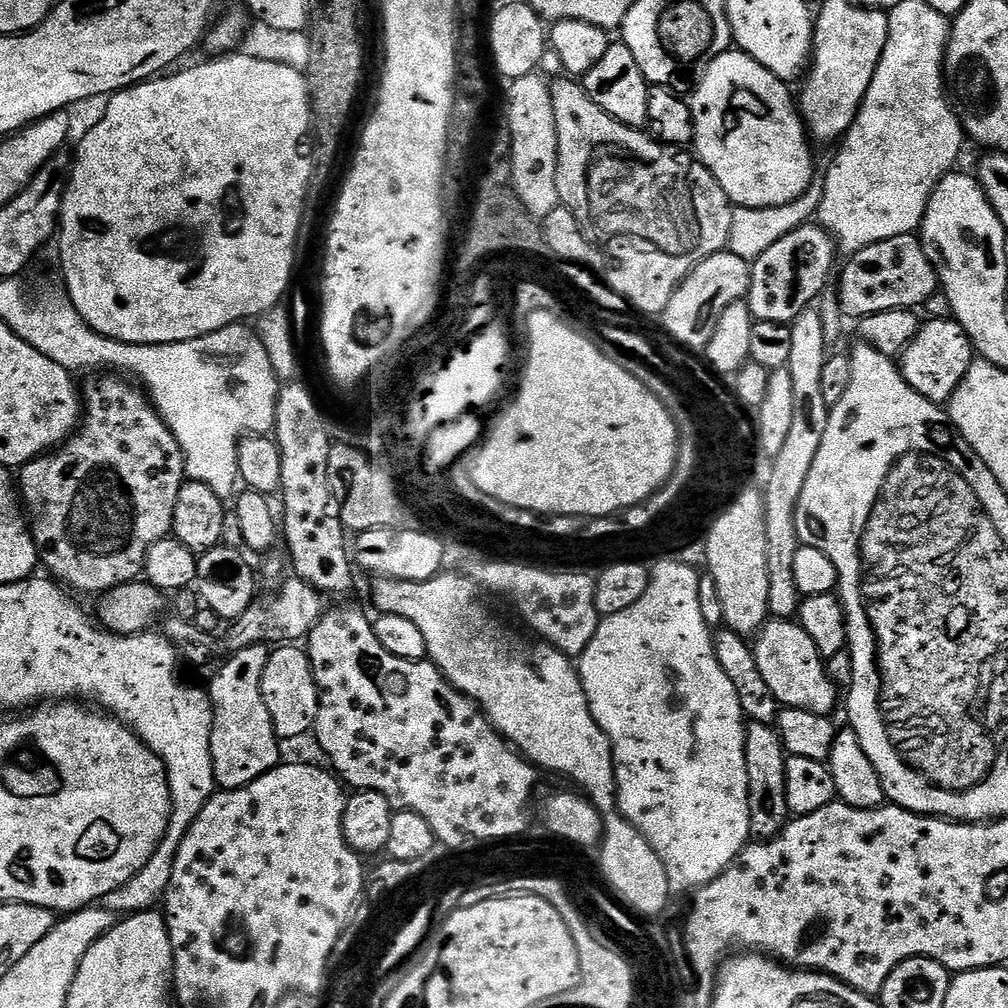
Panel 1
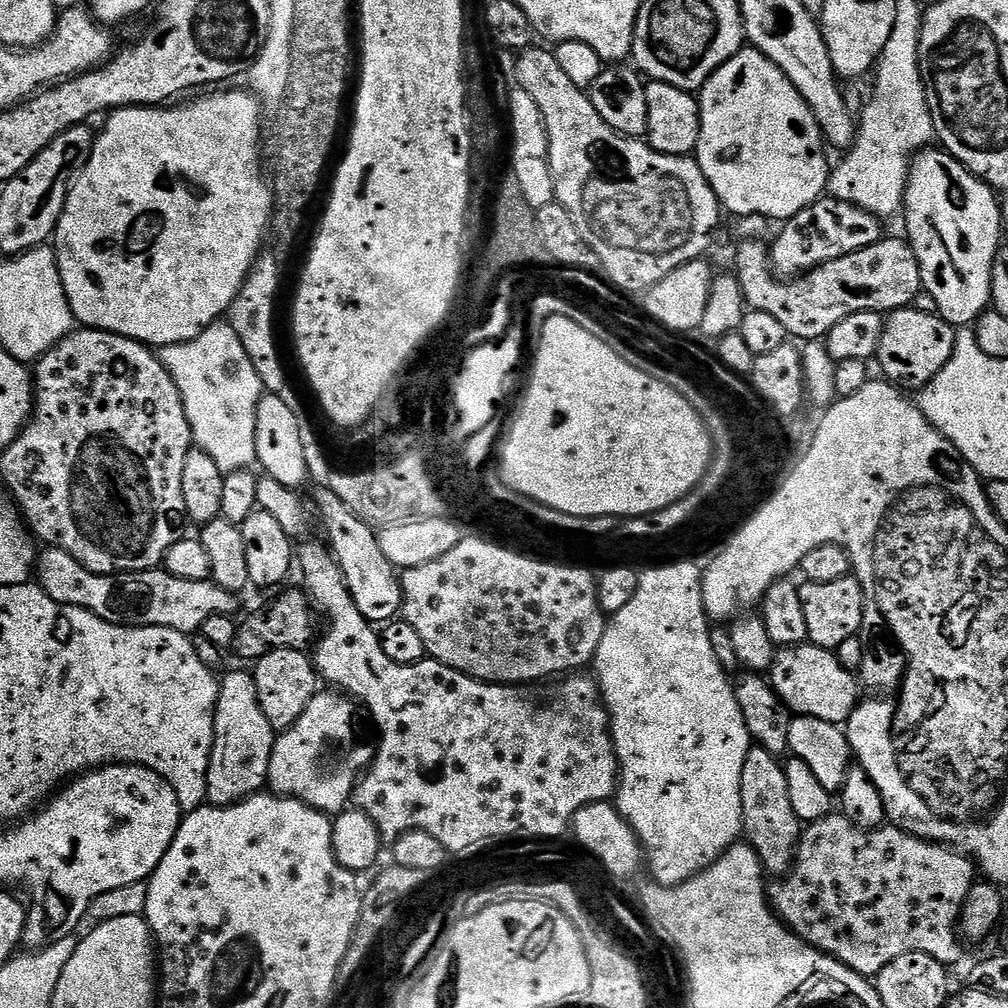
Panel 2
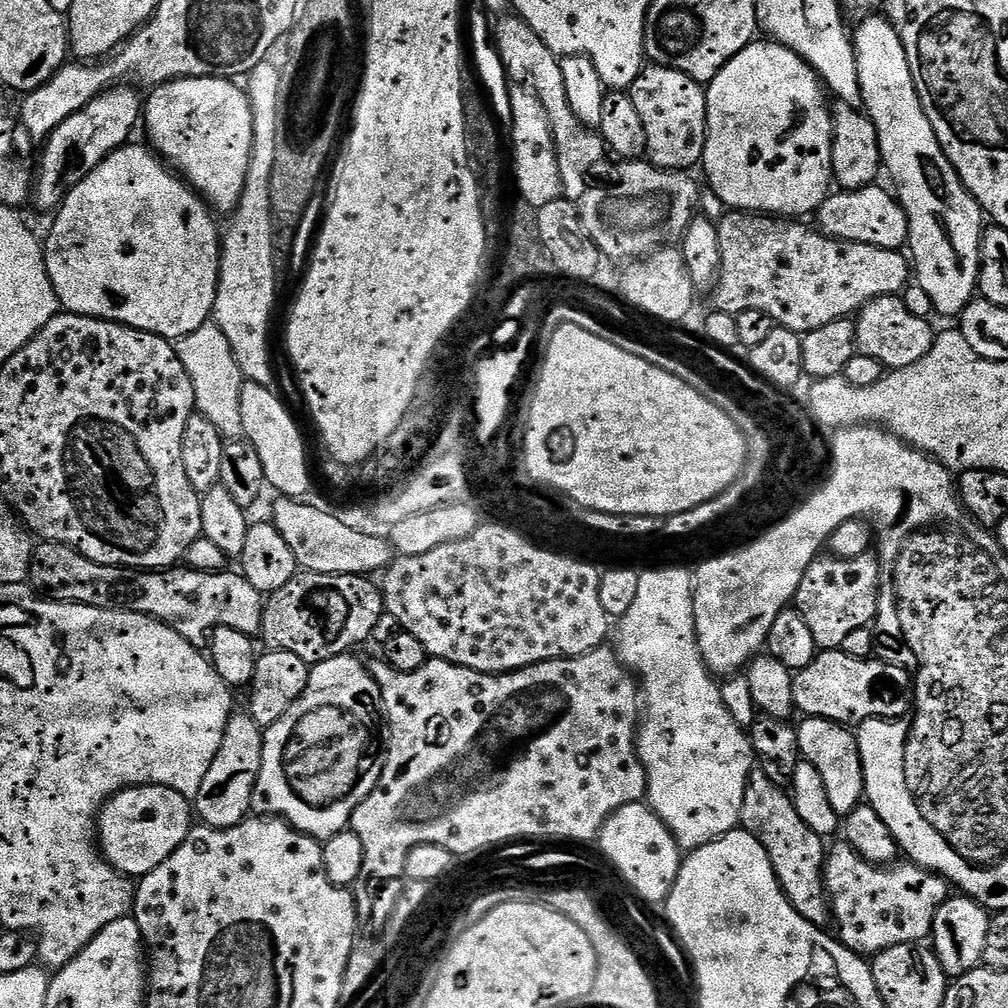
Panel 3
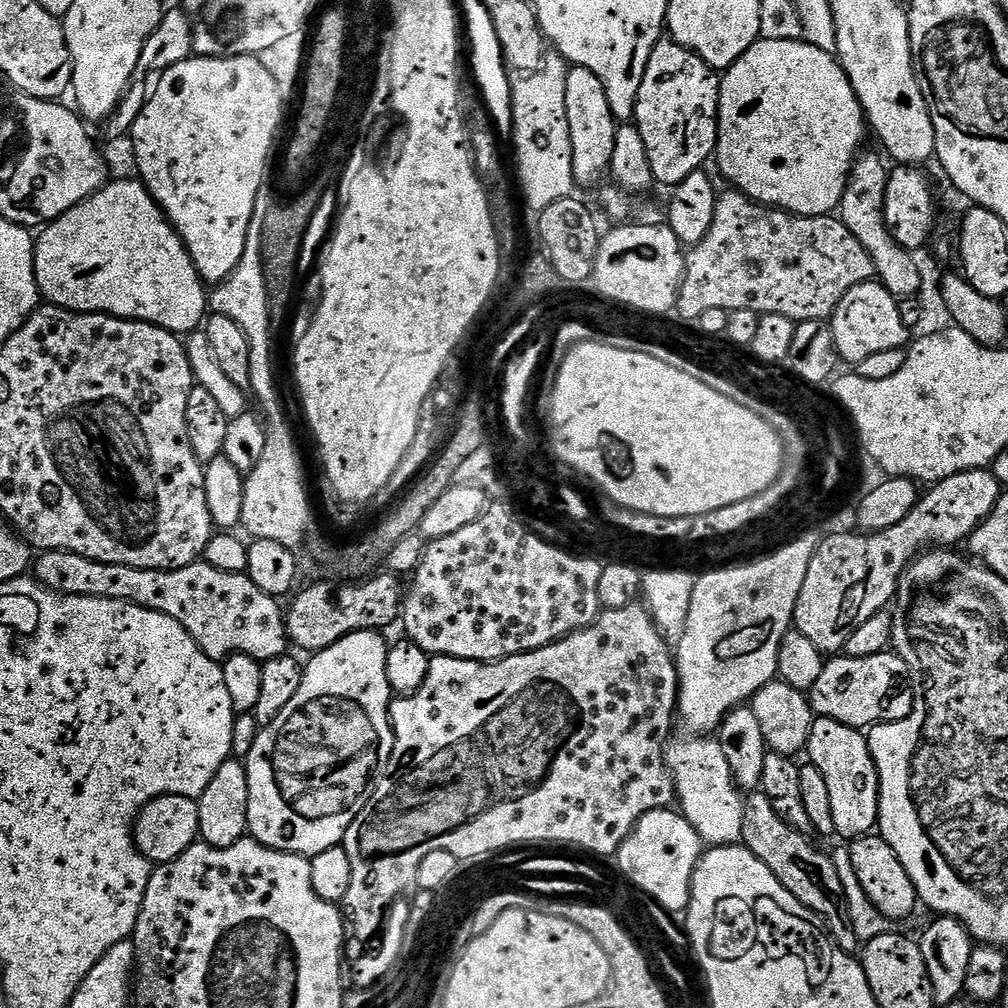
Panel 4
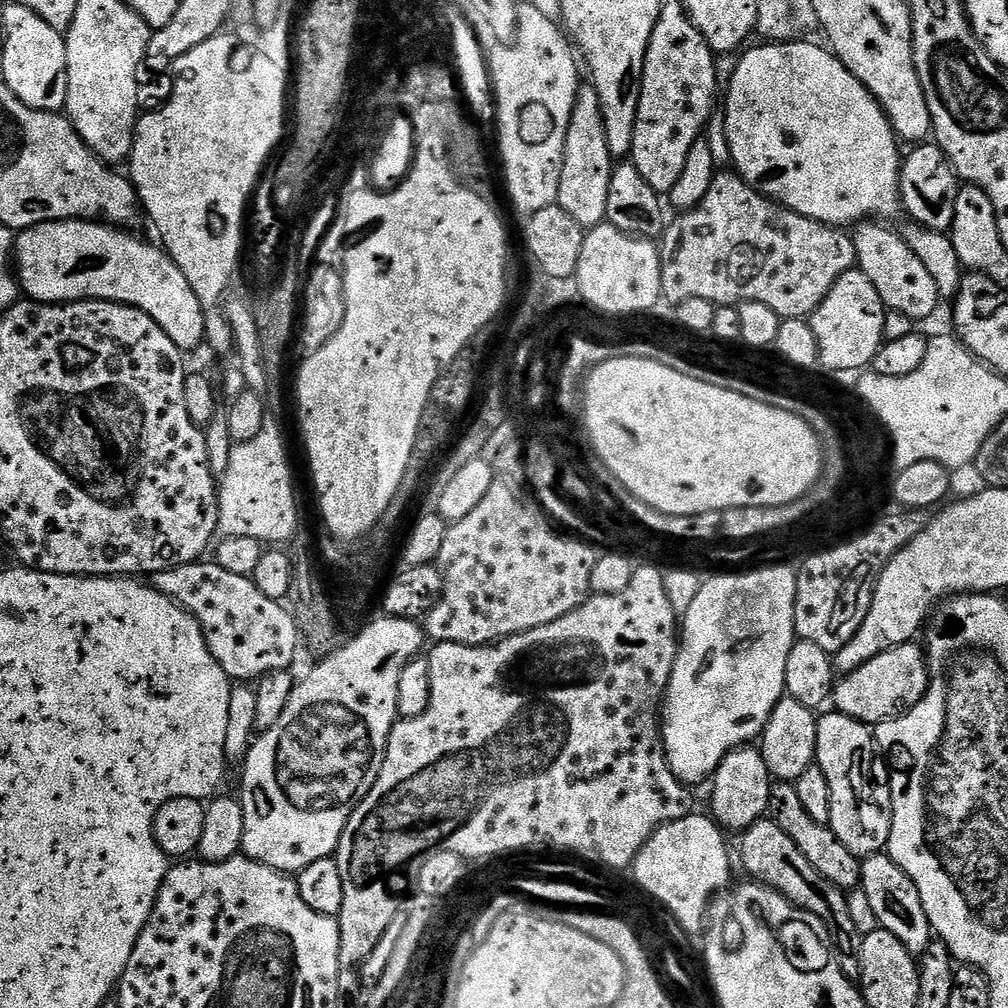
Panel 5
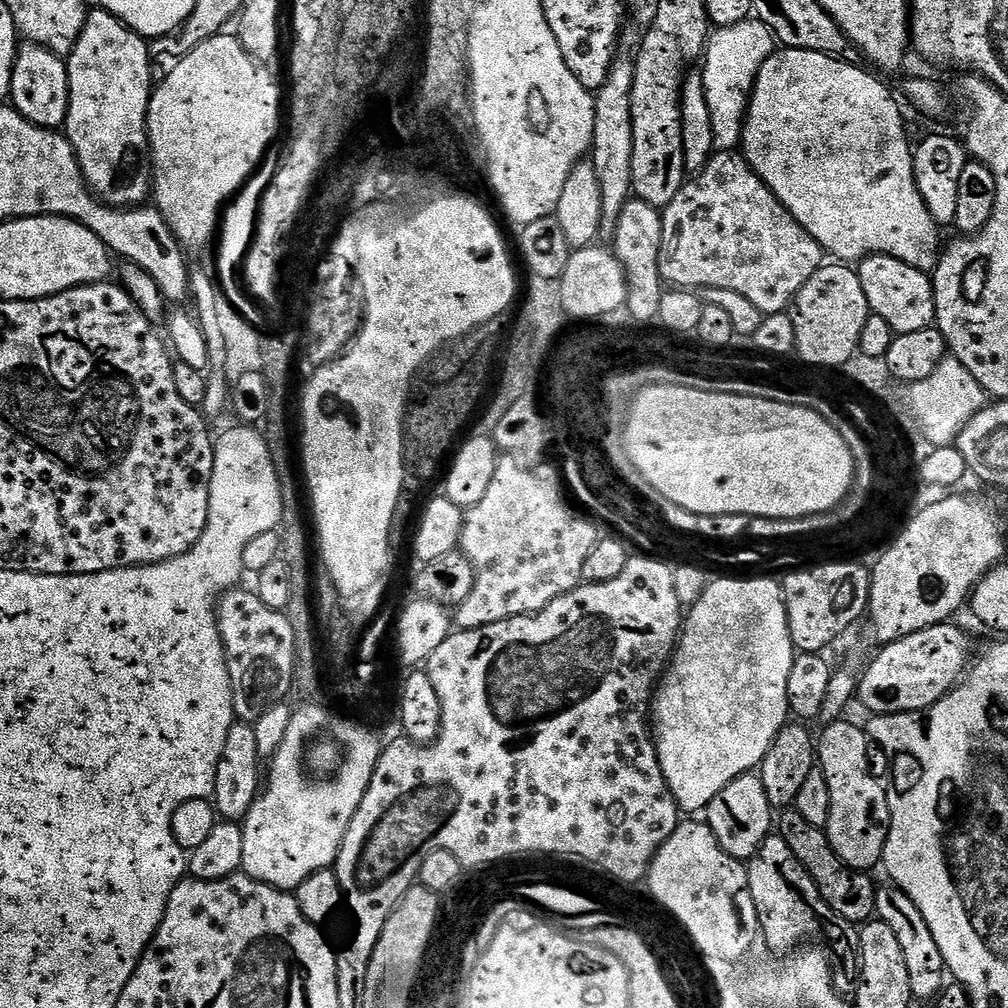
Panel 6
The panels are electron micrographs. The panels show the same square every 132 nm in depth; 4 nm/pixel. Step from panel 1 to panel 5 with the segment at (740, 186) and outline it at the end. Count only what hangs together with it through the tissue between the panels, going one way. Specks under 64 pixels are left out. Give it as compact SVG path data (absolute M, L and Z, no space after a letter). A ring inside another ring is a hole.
M785 42L761 43L761 48L752 48L744 57L736 60L736 69L732 71L732 79L727 81L728 101L724 104L722 115L726 126L726 138L730 146L732 164L735 171L744 179L751 188L761 192L768 199L784 205L790 211L796 212L799 216L805 216L811 220L823 220L824 223L833 226L855 226L869 218L888 218L895 208L898 208L898 197L900 195L900 166L902 163L901 145L898 137L892 130L892 124L888 121L888 115L882 110L879 102L872 97L870 90L846 66L836 57L835 52L827 47L819 48L810 42Z

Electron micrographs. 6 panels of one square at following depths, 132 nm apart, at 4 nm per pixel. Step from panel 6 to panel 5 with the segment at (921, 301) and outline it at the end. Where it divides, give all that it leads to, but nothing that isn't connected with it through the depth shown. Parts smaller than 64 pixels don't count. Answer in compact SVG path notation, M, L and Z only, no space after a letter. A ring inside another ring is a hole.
M861 222L855 225L852 241L856 247L856 262L861 272L874 282L874 290L882 298L889 312L906 314L914 322L934 317L934 308L942 303L940 285L934 282L934 274L926 266L907 239L900 236L884 222Z

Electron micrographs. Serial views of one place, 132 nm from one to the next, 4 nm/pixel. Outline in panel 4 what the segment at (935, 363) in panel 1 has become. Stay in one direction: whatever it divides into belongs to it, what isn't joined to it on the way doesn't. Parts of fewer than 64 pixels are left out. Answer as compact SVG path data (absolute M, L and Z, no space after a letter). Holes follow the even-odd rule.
M875 279L854 286L854 290L846 290L846 298L838 302L831 314L830 327L837 357L849 366L861 364L870 354L878 354L881 350L904 348L910 340L910 329L902 322L900 300Z

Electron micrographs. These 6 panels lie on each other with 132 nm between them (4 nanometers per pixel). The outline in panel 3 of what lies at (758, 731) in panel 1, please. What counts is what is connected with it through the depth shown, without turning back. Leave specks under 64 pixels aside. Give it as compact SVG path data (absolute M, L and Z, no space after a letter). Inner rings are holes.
M753 771L748 778L746 794L742 798L742 814L740 824L762 846L766 846L766 854L770 854L770 866L774 866L774 874L786 894L786 898L811 924L824 926L832 920L832 906L826 891L824 861L826 859L825 837L814 834L802 818L798 818L798 810L794 810L791 795L781 785L770 782L766 774Z

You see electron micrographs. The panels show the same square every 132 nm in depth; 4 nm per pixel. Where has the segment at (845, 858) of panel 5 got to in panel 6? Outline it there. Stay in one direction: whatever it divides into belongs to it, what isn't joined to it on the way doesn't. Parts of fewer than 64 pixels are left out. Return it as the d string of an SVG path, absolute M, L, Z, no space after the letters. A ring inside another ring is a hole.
M789 806L779 813L778 834L784 839L786 846L794 850L794 858L798 858L802 866L806 866L810 878L814 878L822 898L830 906L830 910L834 910L834 914L838 914L853 926L863 926L873 919L876 911L877 881L872 881L867 871L843 864L834 846L828 841L825 829L810 826L810 822L806 822L806 818L802 818L802 814L798 814L794 806Z

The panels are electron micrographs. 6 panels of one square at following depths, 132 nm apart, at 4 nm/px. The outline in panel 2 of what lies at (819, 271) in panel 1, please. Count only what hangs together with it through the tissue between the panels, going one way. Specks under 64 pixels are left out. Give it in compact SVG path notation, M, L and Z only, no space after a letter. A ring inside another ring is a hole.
M821 198L797 216L783 221L776 241L771 241L772 271L781 278L795 278L811 268L822 266L834 258L862 250L882 239L881 217L852 205L848 201Z

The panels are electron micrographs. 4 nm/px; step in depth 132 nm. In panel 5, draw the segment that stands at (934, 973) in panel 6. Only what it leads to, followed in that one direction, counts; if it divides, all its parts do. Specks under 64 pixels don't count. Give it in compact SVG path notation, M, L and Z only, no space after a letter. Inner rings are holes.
M875 852L873 856L863 857L860 865L860 888L868 899L868 908L876 915L875 923L884 928L910 954L919 957L934 939L930 922L926 918L926 910L922 906L922 898L918 894L918 886L914 886L912 879L893 862L892 857L884 852Z

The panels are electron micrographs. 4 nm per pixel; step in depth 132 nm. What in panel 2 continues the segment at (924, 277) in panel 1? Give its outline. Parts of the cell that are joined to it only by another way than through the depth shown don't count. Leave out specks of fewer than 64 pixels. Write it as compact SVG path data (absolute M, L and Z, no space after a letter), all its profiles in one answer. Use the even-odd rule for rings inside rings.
M882 238L877 244L834 258L795 278L781 278L772 271L770 248L764 243L763 239L745 240L736 252L734 275L742 286L744 303L751 310L762 310L778 318L789 337L800 342L827 337L828 331L838 326L842 318L850 318L850 314L887 314L915 305L916 296L922 291L920 263L904 238Z

